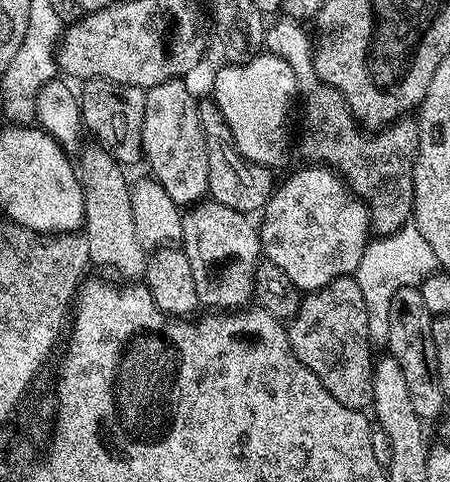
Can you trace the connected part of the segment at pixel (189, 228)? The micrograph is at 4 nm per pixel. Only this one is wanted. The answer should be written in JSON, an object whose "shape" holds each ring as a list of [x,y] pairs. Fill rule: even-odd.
{"shape":[[[204,199],[194,204],[183,214],[182,235],[180,241],[186,259],[190,263],[190,271],[194,275],[194,287],[200,296],[201,306],[213,305],[211,308],[216,311],[239,311],[253,300],[252,280],[254,271],[262,260],[260,248],[260,234],[257,226],[252,225],[245,214],[224,207],[211,199]]]}

